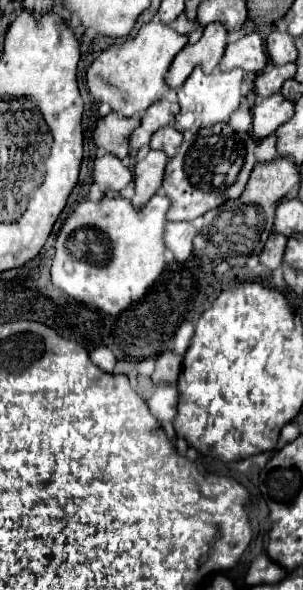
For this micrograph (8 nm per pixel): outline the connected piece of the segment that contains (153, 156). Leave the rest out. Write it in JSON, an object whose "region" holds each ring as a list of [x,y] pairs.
{"region":[[[149,150],[147,158],[135,164],[135,196],[131,200],[135,208],[145,206],[145,202],[149,202],[149,198],[157,194],[163,184],[167,160],[167,154],[161,154],[159,150]]]}

